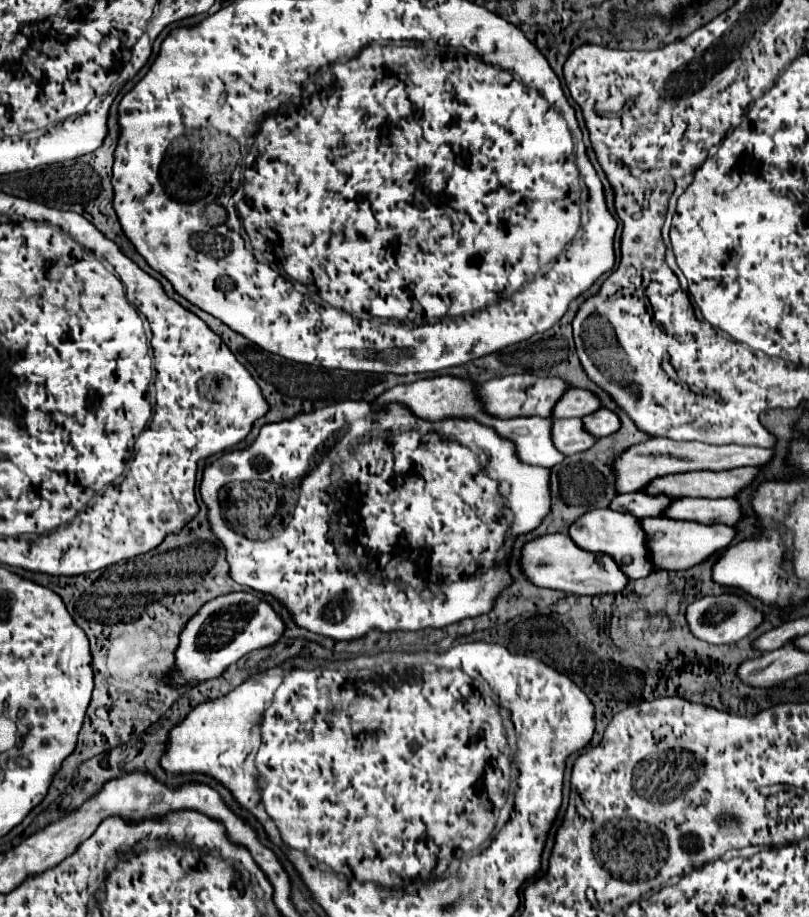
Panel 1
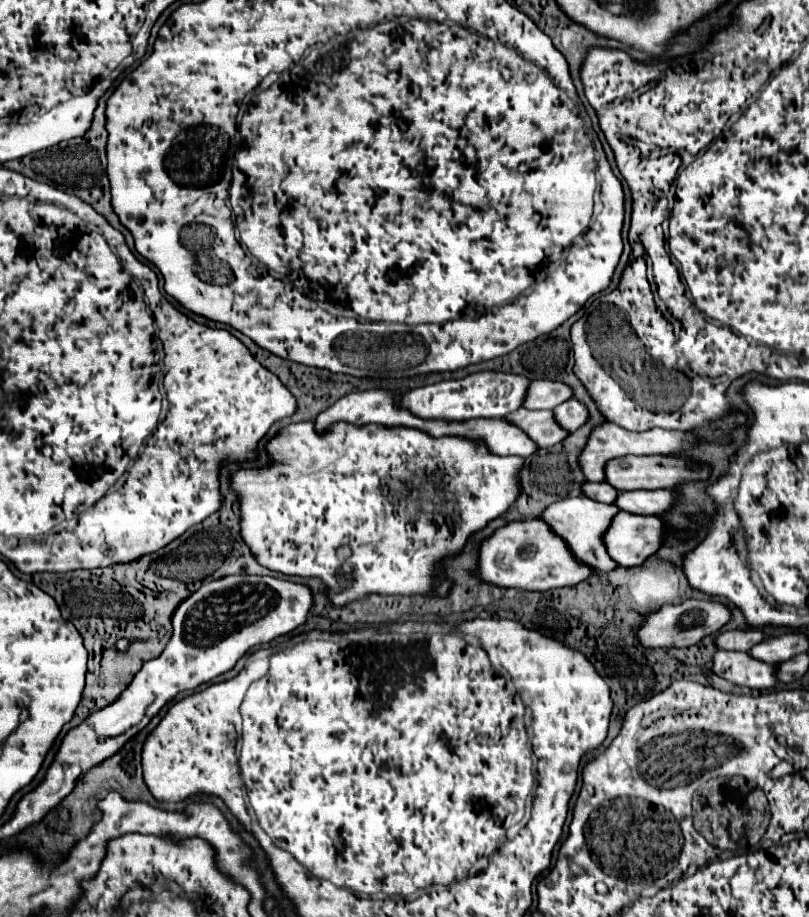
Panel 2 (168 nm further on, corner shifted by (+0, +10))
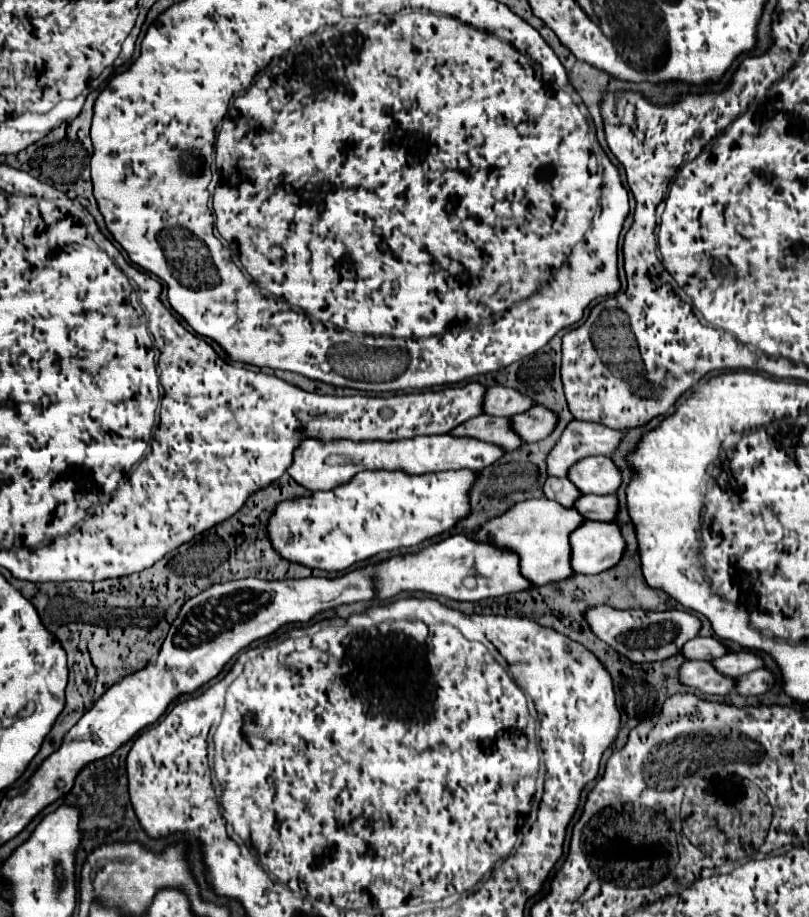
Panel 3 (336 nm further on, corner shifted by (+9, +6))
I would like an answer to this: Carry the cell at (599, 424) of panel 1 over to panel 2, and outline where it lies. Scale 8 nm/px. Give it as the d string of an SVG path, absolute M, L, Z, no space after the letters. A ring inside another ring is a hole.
M573 398L565 400L563 404L559 404L553 410L553 418L555 422L565 430L565 432L575 432L581 424L585 424L585 416L589 416L585 412L585 406Z

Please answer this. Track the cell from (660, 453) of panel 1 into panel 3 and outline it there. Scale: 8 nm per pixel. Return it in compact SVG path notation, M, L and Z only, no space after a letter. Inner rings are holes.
M572 420L548 456L548 476L566 478L568 468L584 456L610 456L624 434L592 422Z

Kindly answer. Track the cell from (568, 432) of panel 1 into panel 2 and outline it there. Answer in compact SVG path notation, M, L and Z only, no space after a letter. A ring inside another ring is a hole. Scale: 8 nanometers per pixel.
M519 408L509 416L505 416L505 420L521 428L539 448L559 444L567 436L565 432L561 432L561 428L557 428L557 424L553 424L553 412L545 410L529 412L525 408Z

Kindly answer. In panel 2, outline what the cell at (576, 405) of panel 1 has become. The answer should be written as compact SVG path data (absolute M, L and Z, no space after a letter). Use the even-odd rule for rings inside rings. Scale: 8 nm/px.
M533 380L525 392L523 408L527 410L553 410L557 404L563 404L563 400L569 400L571 388L561 382L551 380Z

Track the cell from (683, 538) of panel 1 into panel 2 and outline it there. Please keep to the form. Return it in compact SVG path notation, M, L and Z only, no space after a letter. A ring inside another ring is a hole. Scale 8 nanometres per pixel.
M617 512L603 534L603 544L617 566L641 566L661 546L663 520Z

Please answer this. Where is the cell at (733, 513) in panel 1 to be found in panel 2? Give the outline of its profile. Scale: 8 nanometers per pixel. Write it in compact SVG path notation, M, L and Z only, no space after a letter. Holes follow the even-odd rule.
M635 490L635 492L619 492L613 504L623 512L649 516L649 514L661 514L667 508L671 508L675 498L677 494L671 490Z

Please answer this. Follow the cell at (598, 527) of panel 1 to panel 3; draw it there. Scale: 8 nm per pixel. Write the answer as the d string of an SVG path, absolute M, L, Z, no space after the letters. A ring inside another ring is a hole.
M536 498L536 500L526 500L522 504L516 504L506 514L486 522L480 528L480 532L476 532L476 538L518 552L522 574L528 580L532 580L532 584L542 586L550 582L568 580L570 576L574 576L570 566L570 556L572 556L570 534L584 520L586 518L580 518L580 512L576 512L576 508L564 508L554 500Z

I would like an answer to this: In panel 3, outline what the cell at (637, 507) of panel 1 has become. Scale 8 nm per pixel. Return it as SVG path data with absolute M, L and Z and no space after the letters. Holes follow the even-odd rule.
M548 478L544 484L544 494L546 498L562 504L562 506L574 506L576 500L582 496L578 488L568 478Z

